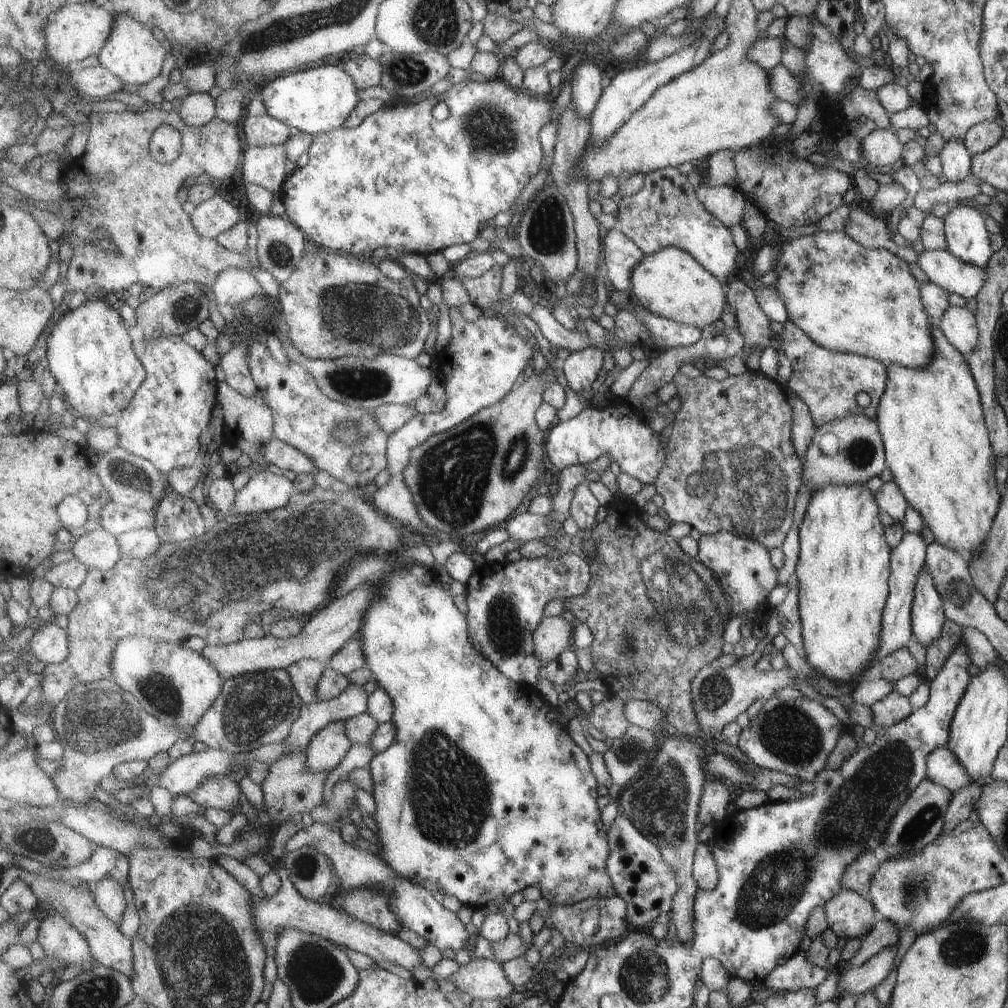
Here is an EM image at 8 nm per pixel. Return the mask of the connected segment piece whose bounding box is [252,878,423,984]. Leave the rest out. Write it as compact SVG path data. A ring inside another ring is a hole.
M290 878L283 880L283 888L276 895L261 898L253 896L253 910L255 924L266 946L267 960L265 967L265 981L274 982L280 977L276 961L276 946L278 935L285 929L299 929L306 933L329 939L341 947L353 949L367 955L375 961L397 963L406 970L415 970L423 966L423 958L419 956L419 949L411 946L397 935L380 931L370 924L354 919L344 910L335 908L332 902L325 900L315 902L306 899L297 889Z

